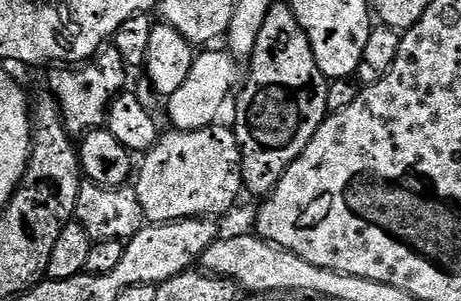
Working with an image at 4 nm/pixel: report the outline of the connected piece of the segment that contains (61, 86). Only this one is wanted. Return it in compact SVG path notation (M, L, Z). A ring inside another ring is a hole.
M113 44L106 45L97 51L94 58L72 68L57 68L49 78L48 89L61 108L61 121L70 136L84 136L90 130L99 130L106 125L111 104L117 95L126 89L130 71L120 58Z

